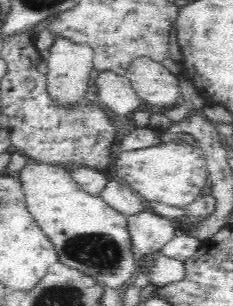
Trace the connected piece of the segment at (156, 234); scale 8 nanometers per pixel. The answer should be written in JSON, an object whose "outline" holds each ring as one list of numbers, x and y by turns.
{"outline":[[144,210,125,219,134,257,145,258,170,248,176,229,169,218]]}

